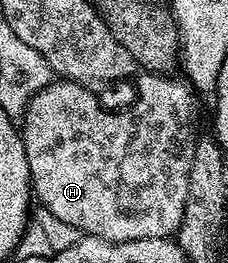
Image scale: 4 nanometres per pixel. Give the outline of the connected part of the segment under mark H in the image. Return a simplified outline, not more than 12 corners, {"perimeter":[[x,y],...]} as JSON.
{"perimeter":[[54,79],[19,125],[39,205],[87,237],[172,238],[194,90],[112,113]]}

